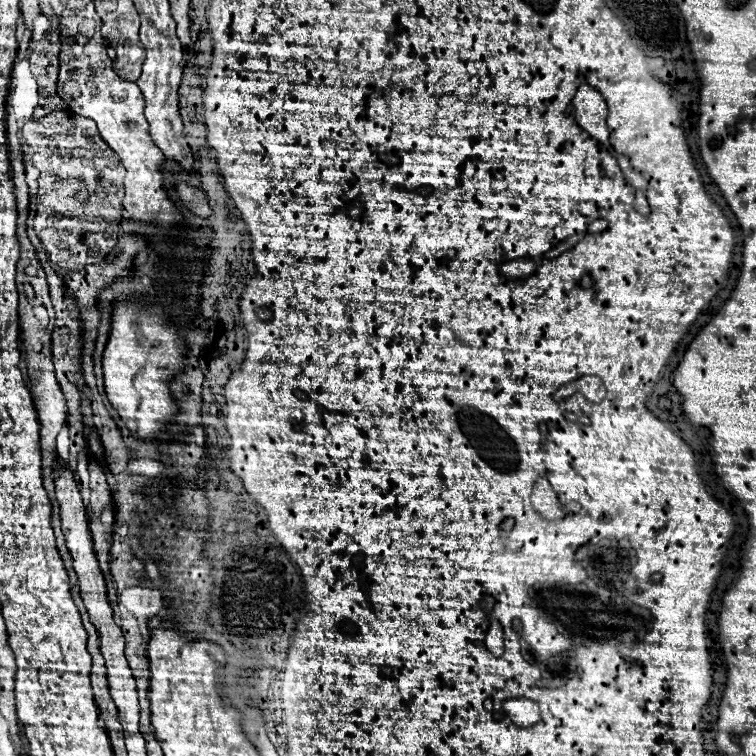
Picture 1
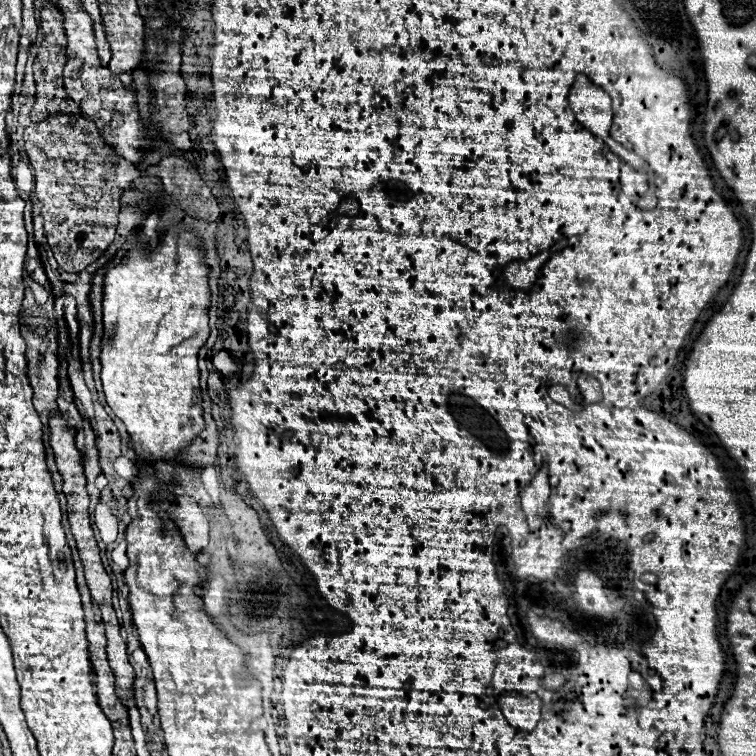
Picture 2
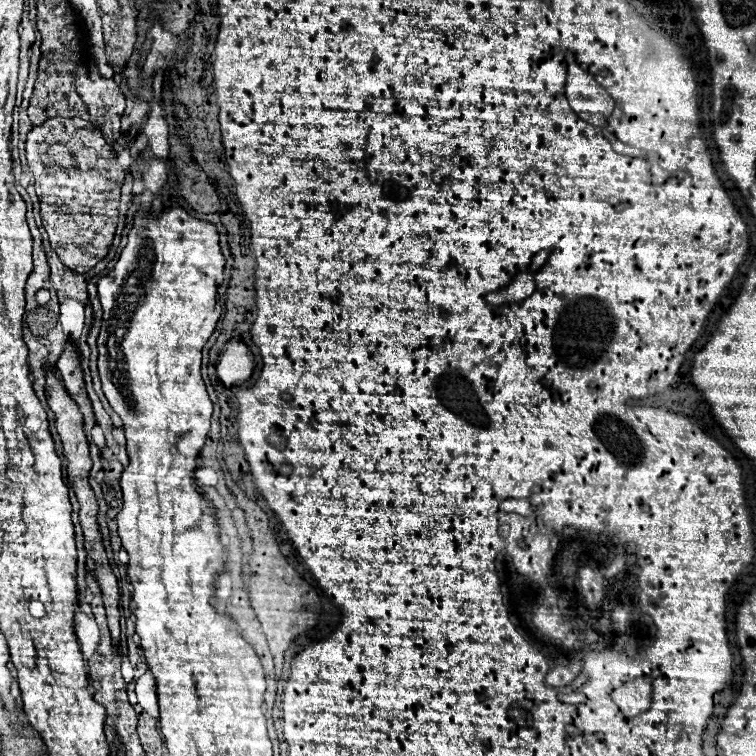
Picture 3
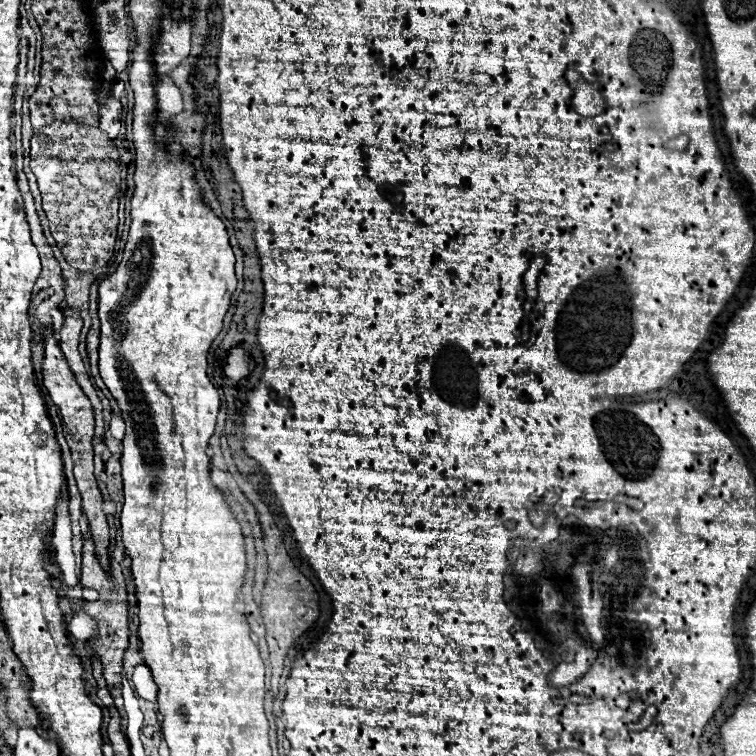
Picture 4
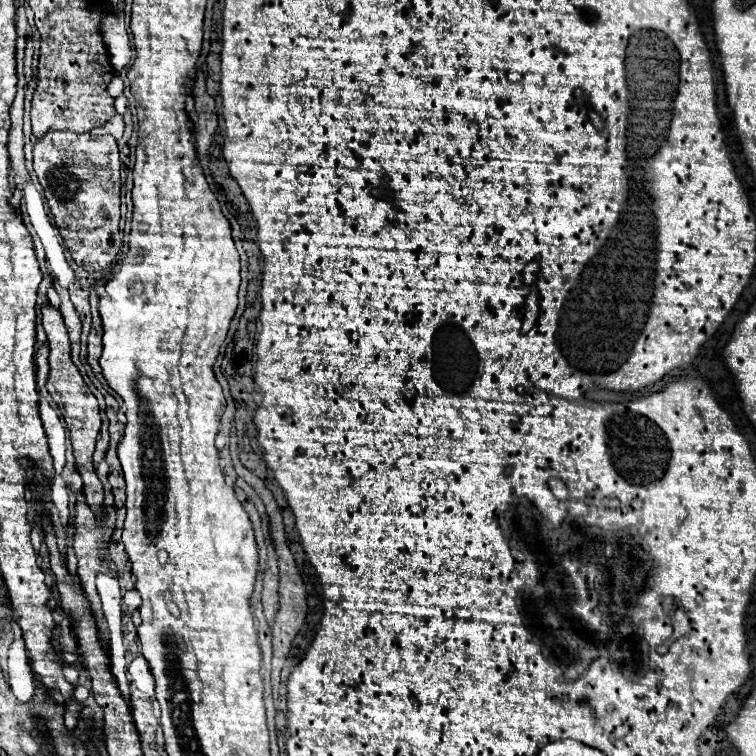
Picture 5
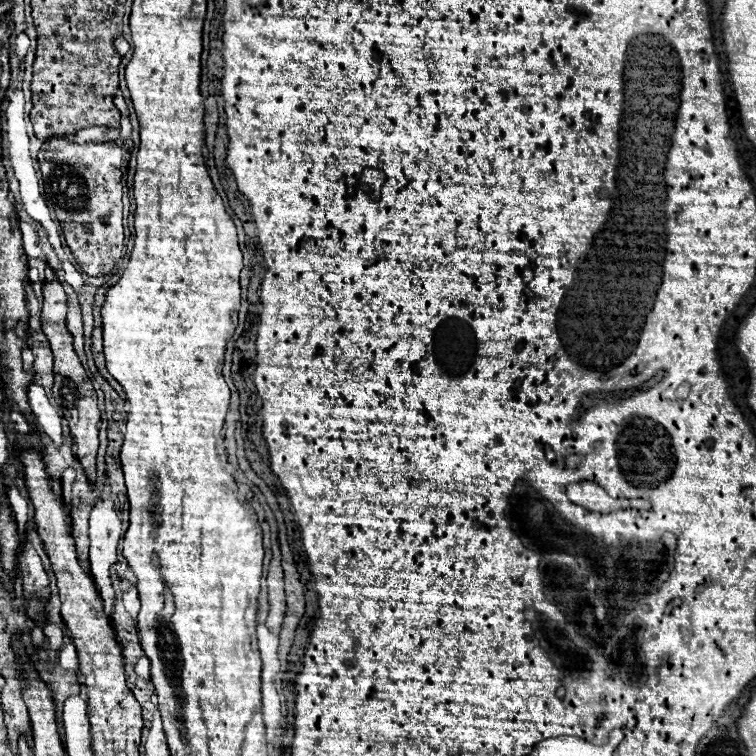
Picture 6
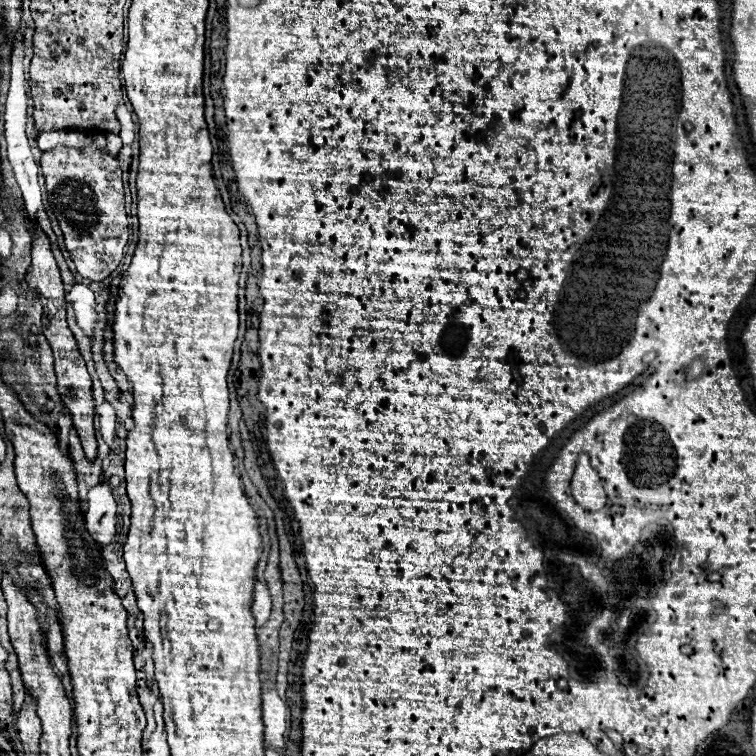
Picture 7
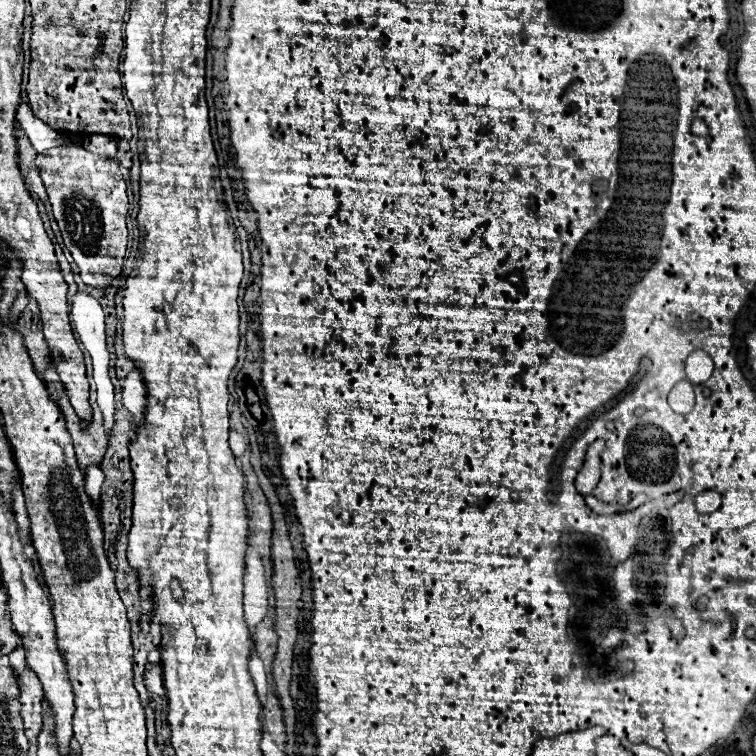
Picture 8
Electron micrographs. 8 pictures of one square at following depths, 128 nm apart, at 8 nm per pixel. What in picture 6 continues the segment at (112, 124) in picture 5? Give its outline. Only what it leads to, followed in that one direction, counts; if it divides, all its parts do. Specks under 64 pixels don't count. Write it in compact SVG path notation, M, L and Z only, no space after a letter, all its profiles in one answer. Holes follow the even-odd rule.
M92 126L92 128L84 128L80 132L76 132L74 136L66 136L72 142L112 142L120 138L120 128L100 128L100 126Z

